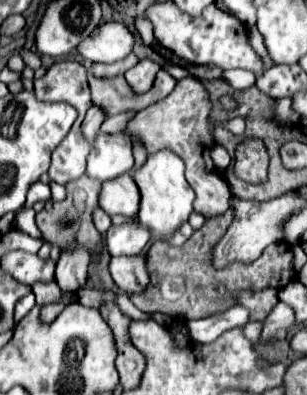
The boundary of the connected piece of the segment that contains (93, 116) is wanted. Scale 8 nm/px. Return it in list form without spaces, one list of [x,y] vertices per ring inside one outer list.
[[[92,104],[92,108],[88,110],[88,114],[86,114],[84,122],[82,122],[84,136],[86,136],[88,140],[94,140],[104,120],[106,120],[106,114],[102,112],[102,108],[100,108],[100,106],[96,106],[96,104]]]

